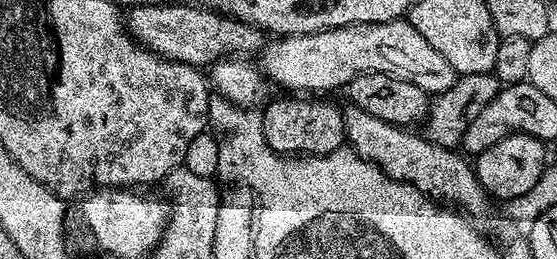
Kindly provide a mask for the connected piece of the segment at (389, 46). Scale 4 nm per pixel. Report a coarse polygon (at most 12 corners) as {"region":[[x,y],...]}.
{"region":[[404,18],[273,39],[258,67],[292,94],[362,74],[450,90],[454,66]]}

